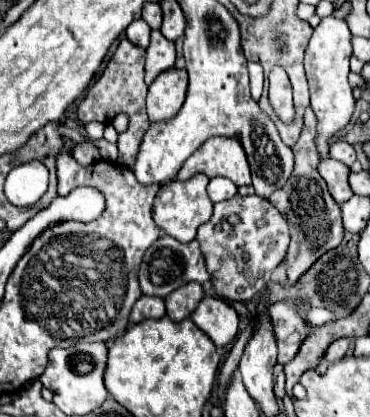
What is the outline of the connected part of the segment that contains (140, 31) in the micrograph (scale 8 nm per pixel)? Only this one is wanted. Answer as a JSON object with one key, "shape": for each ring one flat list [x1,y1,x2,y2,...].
{"shape":[[134,20,128,28,126,28,126,38,136,44,136,46,142,46,146,48,148,42,150,42,150,26,146,26,146,22,140,20]]}

